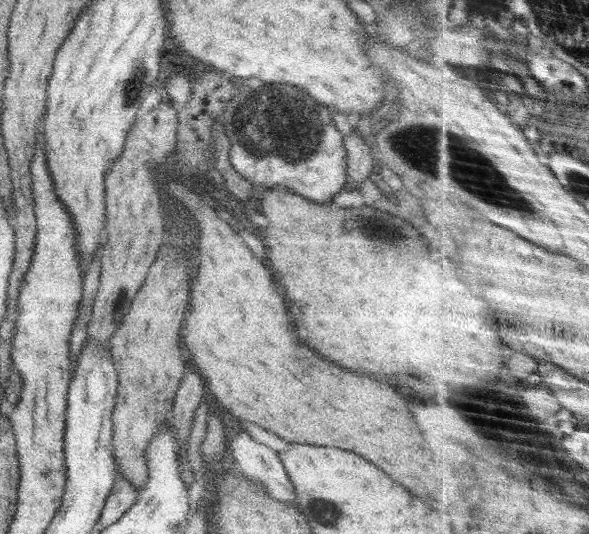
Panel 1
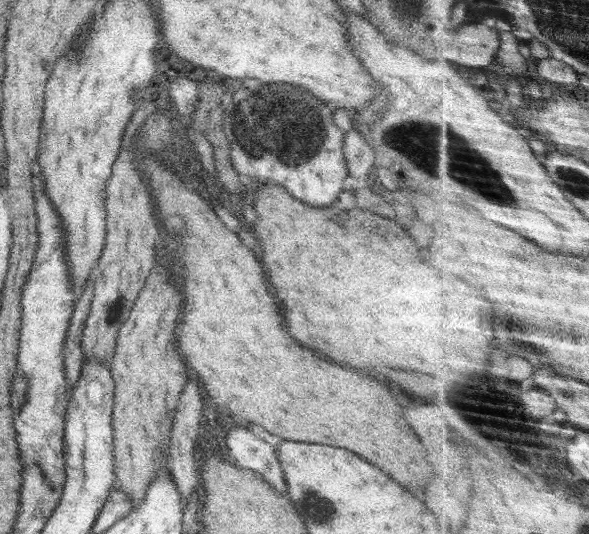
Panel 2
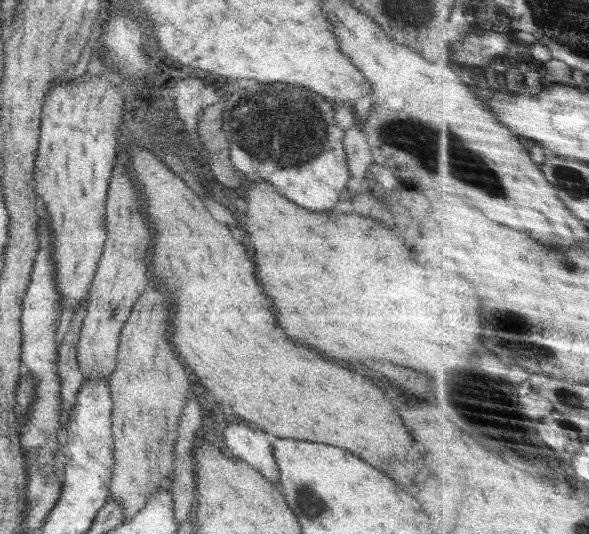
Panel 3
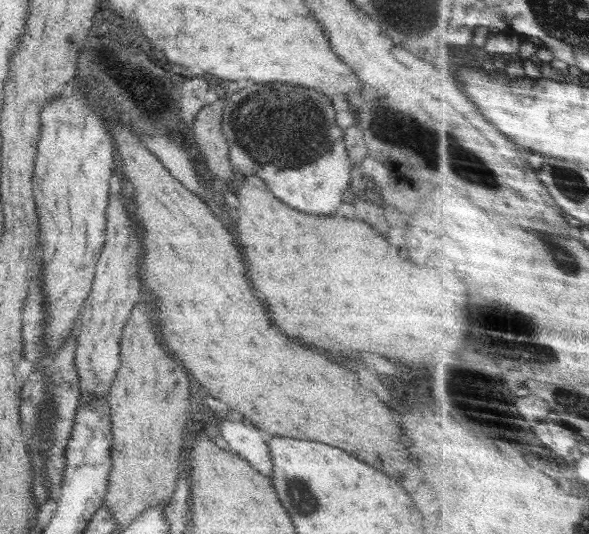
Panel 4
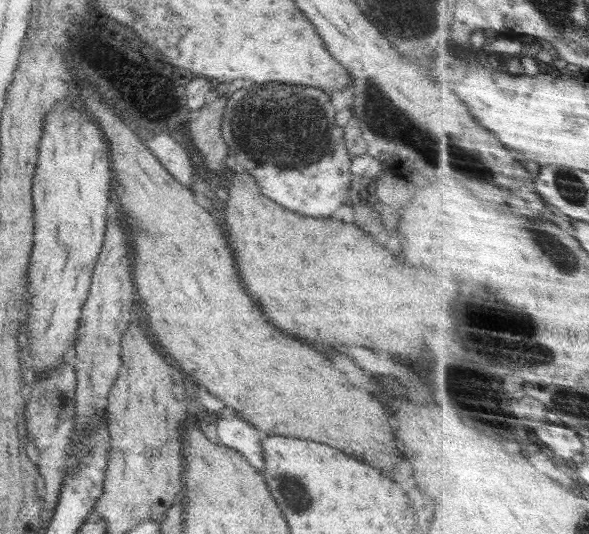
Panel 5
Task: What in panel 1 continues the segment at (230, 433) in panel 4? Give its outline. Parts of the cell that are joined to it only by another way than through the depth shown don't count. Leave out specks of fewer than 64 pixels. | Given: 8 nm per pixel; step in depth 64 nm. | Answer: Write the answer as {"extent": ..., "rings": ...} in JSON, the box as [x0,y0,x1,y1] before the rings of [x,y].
{"extent":[228,430,296,506],"rings":[[[245,430],[228,439],[228,445],[240,474],[259,483],[272,498],[296,506],[294,484],[271,447],[256,442]]]}

